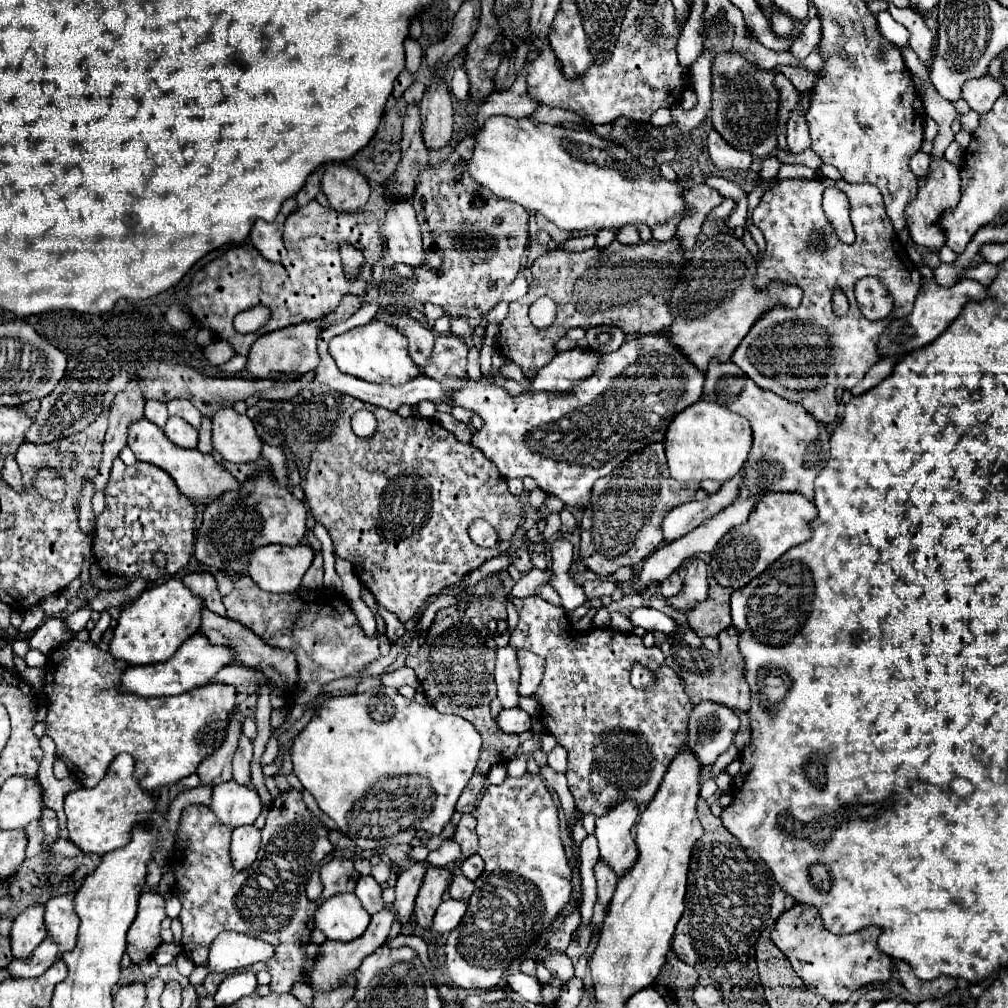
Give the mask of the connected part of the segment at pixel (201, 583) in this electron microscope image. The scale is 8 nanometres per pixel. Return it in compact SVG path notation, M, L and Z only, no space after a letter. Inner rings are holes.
M191 572L191 574L185 574L181 580L183 584L187 584L193 592L197 592L205 600L205 606L211 612L225 616L225 606L221 602L221 594L217 590L217 582L211 572Z

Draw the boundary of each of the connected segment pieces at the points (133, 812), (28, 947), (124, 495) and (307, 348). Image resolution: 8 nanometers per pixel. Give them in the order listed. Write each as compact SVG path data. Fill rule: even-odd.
M119 754L95 788L81 788L65 798L69 840L85 854L93 852L103 856L111 850L123 848L129 844L135 826L147 826L147 822L151 822L151 814L155 812L153 796L139 786L133 772L135 760L129 754Z
M43 906L27 908L15 922L11 930L11 952L19 960L31 958L33 950L45 940L45 926L43 926Z
M115 458L105 494L107 508L97 516L93 556L107 576L123 576L129 582L135 578L153 582L163 576L173 576L187 566L195 542L195 506L175 490L175 482L163 470L145 462L125 466L121 458ZM157 550L167 554L165 570L151 564L151 556Z
M303 322L299 326L289 326L287 330L275 330L267 336L261 336L253 342L249 358L247 358L247 372L251 378L259 380L297 380L311 372L319 364L317 356L317 338L319 338L319 324L321 322Z

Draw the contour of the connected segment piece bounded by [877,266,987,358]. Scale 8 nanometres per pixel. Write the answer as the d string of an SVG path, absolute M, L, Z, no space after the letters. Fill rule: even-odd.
M921 266L919 272L921 272L921 288L919 288L919 294L917 294L917 300L915 300L915 306L913 306L911 314L905 316L905 318L893 320L877 340L877 348L879 348L881 358L891 358L891 356L901 358L907 352L913 352L913 350L919 350L919 348L931 344L961 314L963 306L969 300L979 302L979 300L983 300L987 296L987 288L981 286L979 282L975 282L975 280L961 280L955 286L945 288L945 286L939 286L935 282L933 272L931 272L929 266Z

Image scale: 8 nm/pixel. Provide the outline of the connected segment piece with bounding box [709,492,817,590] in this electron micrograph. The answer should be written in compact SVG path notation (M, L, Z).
M769 492L757 500L751 516L745 524L729 530L711 552L711 572L719 586L725 588L743 588L755 576L759 576L767 566L771 566L779 556L789 548L811 538L811 520L817 518L817 508L811 500L801 494L787 492Z

